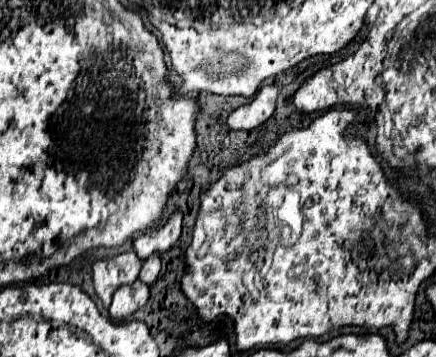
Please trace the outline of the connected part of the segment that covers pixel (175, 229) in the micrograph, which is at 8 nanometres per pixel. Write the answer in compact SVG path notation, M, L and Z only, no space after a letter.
M175 212L165 226L141 234L133 242L133 248L141 260L147 260L153 252L159 252L159 254L167 252L179 240L179 236L181 236L181 214Z

